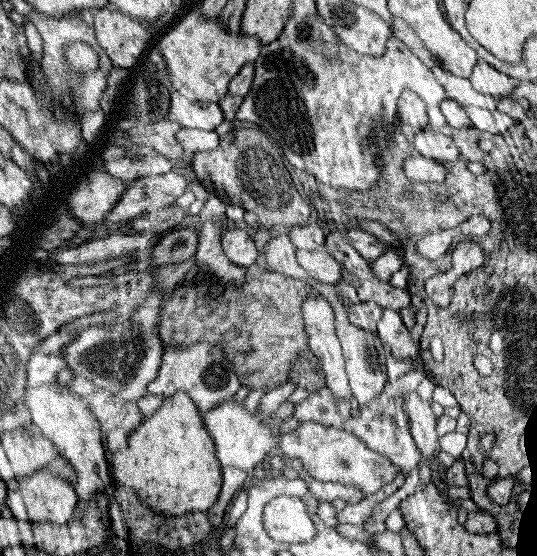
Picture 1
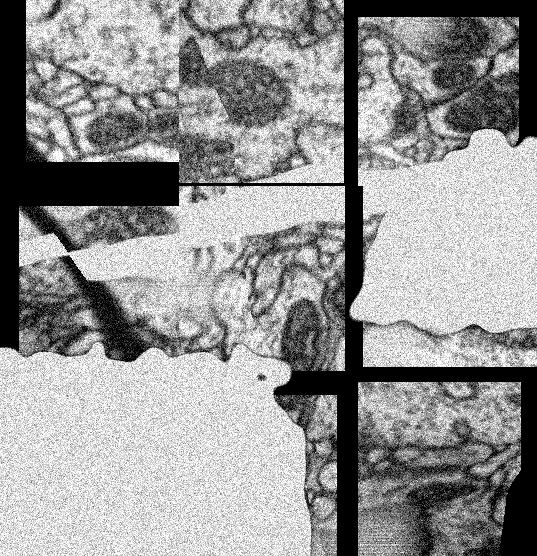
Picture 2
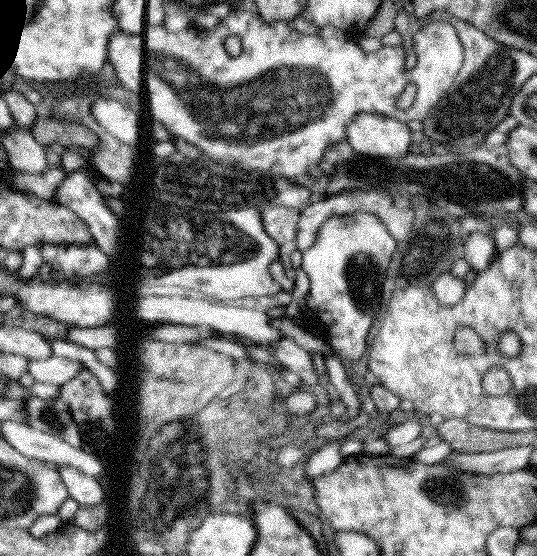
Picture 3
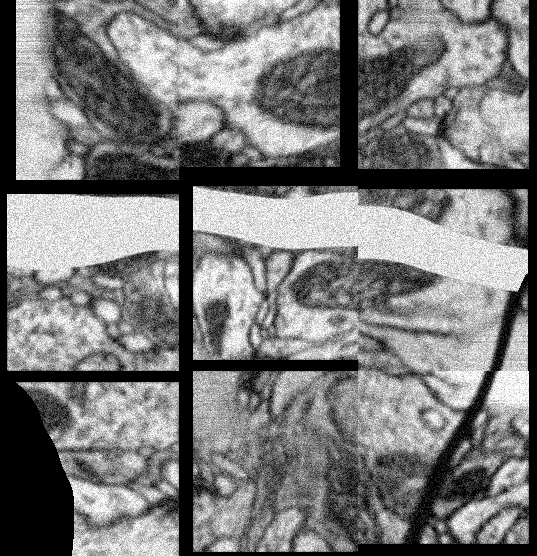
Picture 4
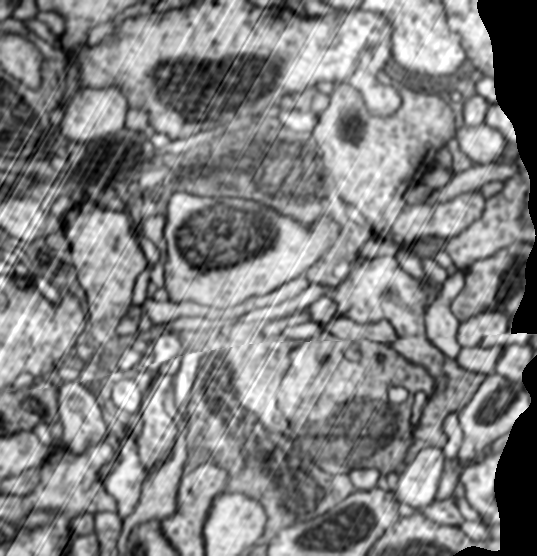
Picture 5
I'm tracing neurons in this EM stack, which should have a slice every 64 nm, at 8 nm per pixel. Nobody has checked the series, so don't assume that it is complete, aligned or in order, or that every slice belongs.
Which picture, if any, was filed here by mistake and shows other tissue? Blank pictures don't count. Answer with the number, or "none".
1

